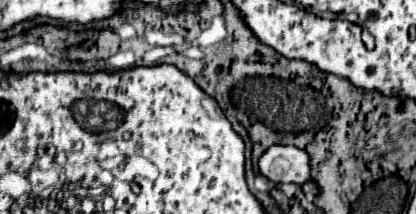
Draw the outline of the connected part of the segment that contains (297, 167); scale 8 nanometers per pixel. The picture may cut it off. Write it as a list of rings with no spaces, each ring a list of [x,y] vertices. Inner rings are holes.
[[[271,145],[259,157],[259,171],[273,183],[295,183],[305,195],[319,197],[321,187],[311,177],[311,157],[295,145]]]

